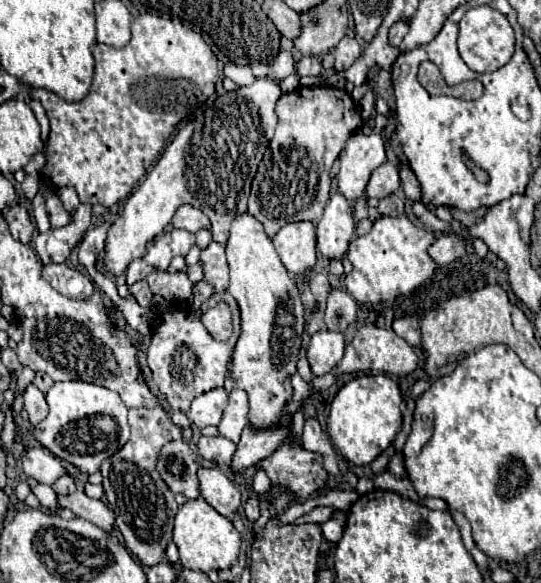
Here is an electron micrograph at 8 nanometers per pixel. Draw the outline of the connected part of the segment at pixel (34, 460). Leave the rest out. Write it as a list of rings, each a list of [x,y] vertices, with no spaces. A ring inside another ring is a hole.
[[[42,446],[26,448],[26,452],[22,454],[22,470],[26,476],[30,476],[42,484],[54,484],[60,476],[66,474],[62,462]]]

